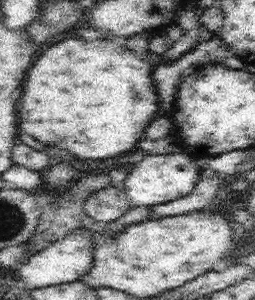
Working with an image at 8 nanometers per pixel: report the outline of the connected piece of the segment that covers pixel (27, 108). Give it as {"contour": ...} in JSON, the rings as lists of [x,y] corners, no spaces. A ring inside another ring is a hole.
{"contour":[[[67,37],[59,43],[49,45],[33,67],[27,69],[23,95],[17,107],[17,127],[33,137],[37,143],[49,143],[65,149],[67,155],[77,159],[101,159],[115,157],[136,150],[149,120],[159,110],[150,73],[151,66],[139,58],[120,41],[106,39],[87,41],[85,37]]]}

